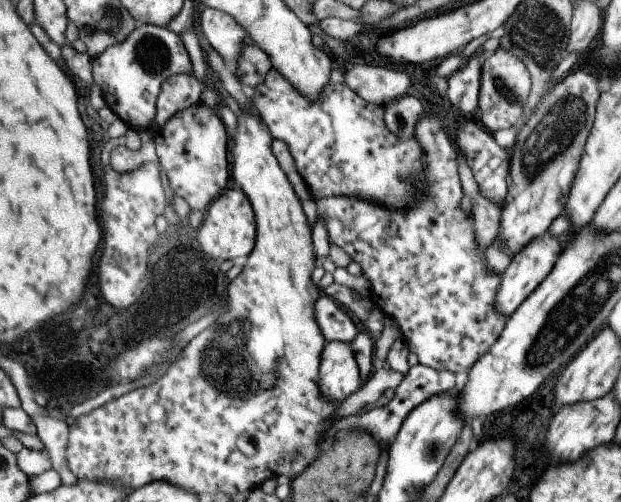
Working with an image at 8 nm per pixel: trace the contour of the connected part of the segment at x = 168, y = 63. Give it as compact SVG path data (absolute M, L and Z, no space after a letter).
M154 24L139 25L126 41L111 45L93 60L95 83L102 88L108 107L134 130L155 126L157 101L163 85L172 76L192 74L193 69L183 37L166 26Z

